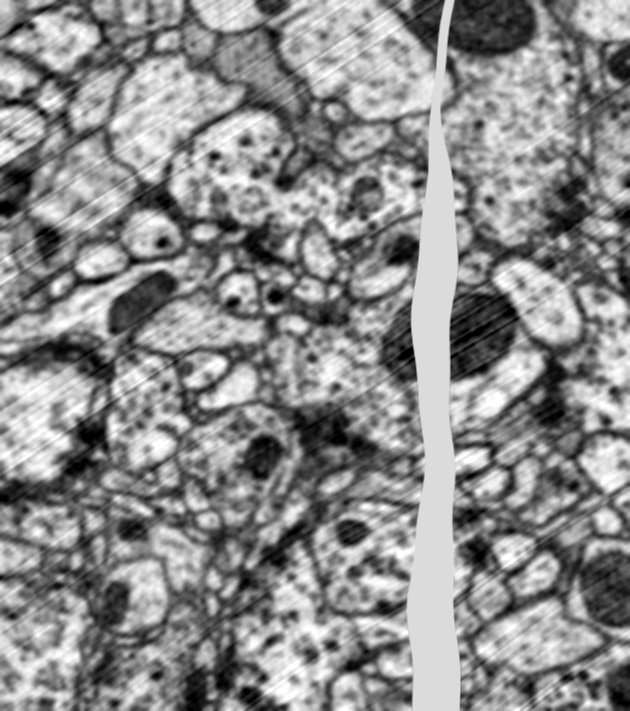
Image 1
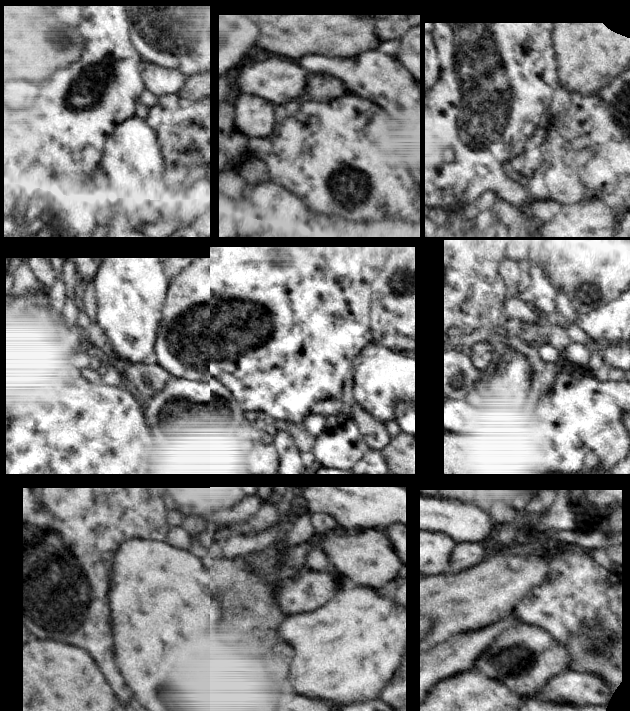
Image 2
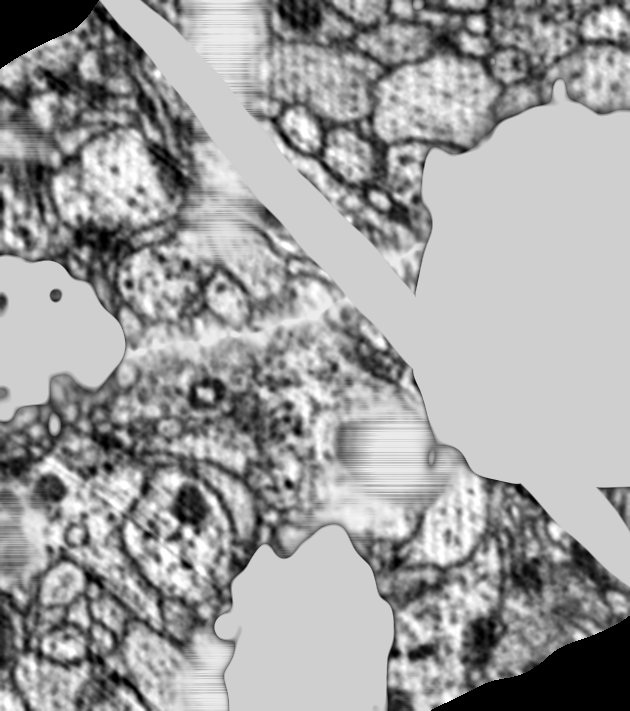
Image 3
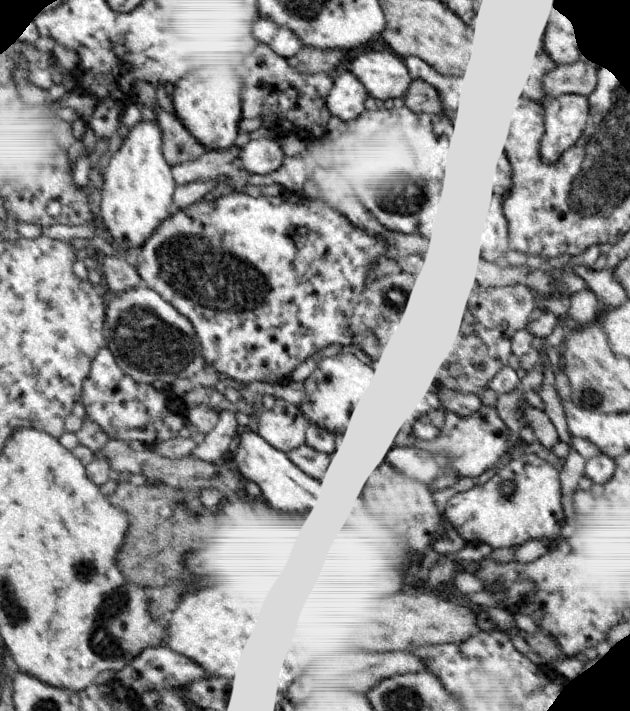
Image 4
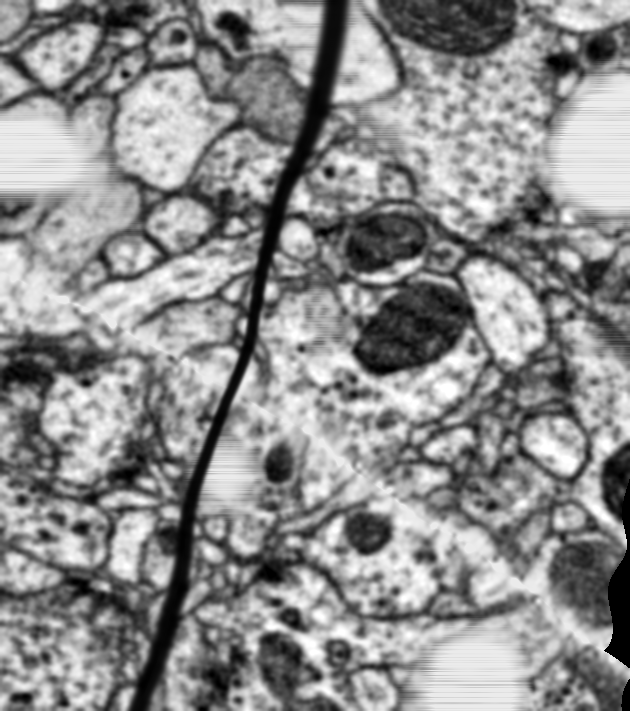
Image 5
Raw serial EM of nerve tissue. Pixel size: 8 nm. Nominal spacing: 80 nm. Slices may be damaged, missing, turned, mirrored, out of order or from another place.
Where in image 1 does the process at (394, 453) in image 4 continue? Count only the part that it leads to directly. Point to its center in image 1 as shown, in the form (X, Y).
(200, 369)

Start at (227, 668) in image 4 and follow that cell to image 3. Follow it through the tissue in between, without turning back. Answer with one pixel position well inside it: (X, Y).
(442, 99)

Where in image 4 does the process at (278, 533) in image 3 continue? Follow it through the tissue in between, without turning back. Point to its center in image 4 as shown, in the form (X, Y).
(259, 155)

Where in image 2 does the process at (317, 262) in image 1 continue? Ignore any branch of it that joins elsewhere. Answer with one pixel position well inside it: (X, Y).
(262, 459)

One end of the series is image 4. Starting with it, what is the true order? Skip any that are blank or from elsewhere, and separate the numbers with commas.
4, 2, 5, 3, 1

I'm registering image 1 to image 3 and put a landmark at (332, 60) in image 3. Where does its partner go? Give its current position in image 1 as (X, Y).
(61, 188)

